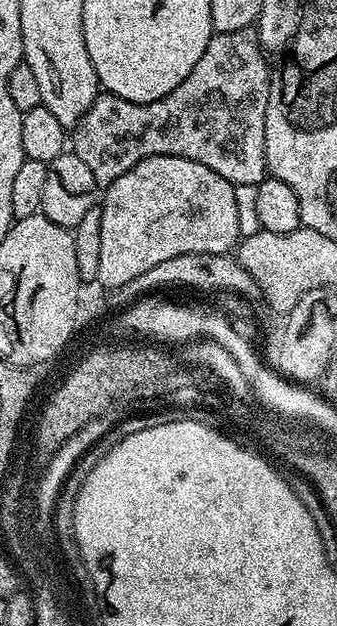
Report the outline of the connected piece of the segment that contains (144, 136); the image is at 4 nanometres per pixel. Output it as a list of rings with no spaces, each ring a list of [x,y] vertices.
[[[253,30],[211,34],[204,57],[200,57],[200,61],[196,61],[192,73],[188,73],[188,77],[184,77],[184,81],[180,81],[180,85],[176,85],[176,89],[172,89],[172,93],[168,93],[151,103],[133,103],[109,93],[99,93],[92,101],[91,107],[80,116],[78,123],[72,128],[72,153],[76,157],[80,157],[80,161],[84,161],[84,165],[88,165],[88,169],[92,169],[92,177],[96,177],[99,185],[108,185],[112,181],[116,181],[116,177],[128,173],[128,169],[132,169],[132,165],[136,165],[142,159],[157,155],[171,155],[172,157],[184,157],[188,161],[196,161],[200,165],[208,165],[208,169],[212,169],[212,173],[220,173],[220,177],[224,177],[235,187],[240,185],[257,187],[268,175],[266,150],[264,149],[264,121],[266,120],[266,110],[272,94],[272,87],[270,88],[270,67],[266,64],[266,60],[268,60],[267,56],[264,54],[263,47]]]

